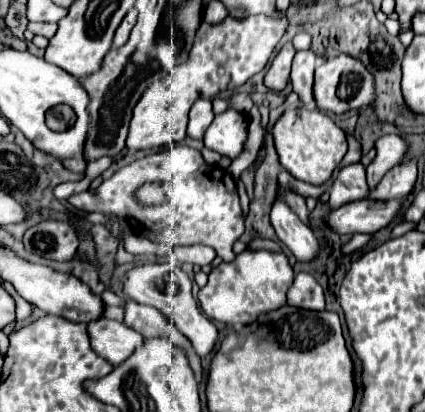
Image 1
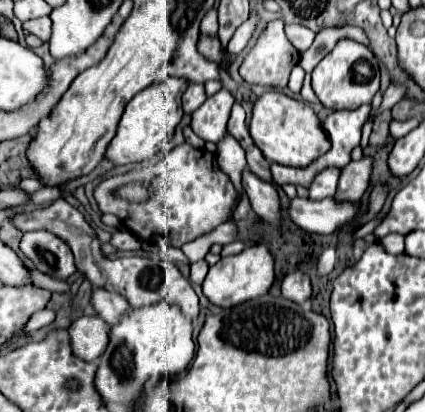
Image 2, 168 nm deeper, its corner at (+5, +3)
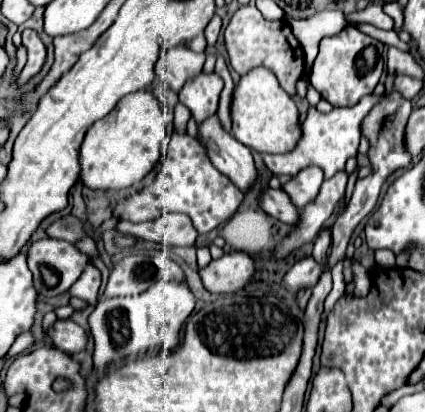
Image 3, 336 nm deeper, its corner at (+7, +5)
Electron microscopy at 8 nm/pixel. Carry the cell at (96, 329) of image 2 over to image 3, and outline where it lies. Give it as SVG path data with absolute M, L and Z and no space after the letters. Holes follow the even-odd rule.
M58 319L54 325L52 325L52 331L48 331L52 335L52 341L54 341L54 347L62 349L64 353L68 355L74 355L74 353L80 353L86 349L88 345L88 333L74 321L70 319Z

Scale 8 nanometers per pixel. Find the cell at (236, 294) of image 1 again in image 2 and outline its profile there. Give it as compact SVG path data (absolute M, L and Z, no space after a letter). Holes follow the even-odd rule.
M248 245L242 253L222 257L216 265L210 267L202 289L204 295L218 307L234 307L242 301L250 301L252 297L260 297L268 293L270 285L274 281L274 259L266 245Z

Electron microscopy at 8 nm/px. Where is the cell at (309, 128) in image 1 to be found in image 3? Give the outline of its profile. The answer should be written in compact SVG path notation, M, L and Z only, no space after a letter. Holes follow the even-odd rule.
M256 67L256 71L250 71L240 79L240 85L236 87L232 99L232 133L242 145L256 149L258 153L284 155L294 151L298 145L302 137L298 107L292 97L280 87L272 71Z

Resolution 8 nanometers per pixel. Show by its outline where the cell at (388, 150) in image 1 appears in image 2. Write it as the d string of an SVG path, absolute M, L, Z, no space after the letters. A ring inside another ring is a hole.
M362 157L360 161L350 161L350 165L346 165L346 169L340 171L335 199L359 201L370 187L370 171L372 171L372 159L368 157Z

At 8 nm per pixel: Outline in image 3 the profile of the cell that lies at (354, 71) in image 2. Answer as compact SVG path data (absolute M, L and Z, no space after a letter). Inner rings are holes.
M346 27L342 33L322 39L320 53L312 65L310 81L322 99L332 103L332 107L354 107L378 85L384 71L382 53L384 43L360 33L356 27Z

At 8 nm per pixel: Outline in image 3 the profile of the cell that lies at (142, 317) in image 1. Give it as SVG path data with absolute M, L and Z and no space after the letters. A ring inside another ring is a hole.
M88 263L88 267L80 275L80 279L70 287L70 293L72 293L72 297L78 297L84 303L94 307L98 303L98 295L100 295L100 271L92 263Z

